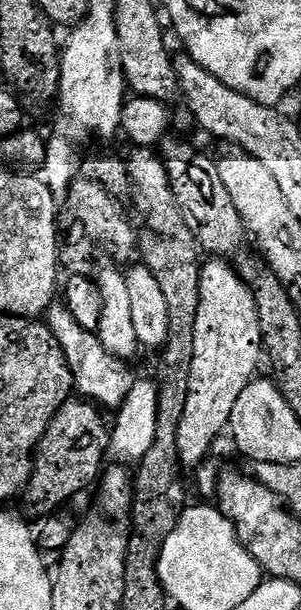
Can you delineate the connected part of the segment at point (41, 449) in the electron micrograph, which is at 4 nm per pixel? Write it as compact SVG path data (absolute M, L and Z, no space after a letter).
M69 399L53 415L35 449L29 484L29 494L44 509L44 514L54 514L62 501L98 482L108 456L109 421L102 415L100 406L87 399Z

